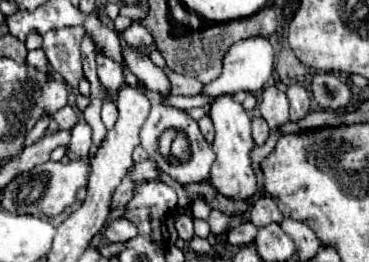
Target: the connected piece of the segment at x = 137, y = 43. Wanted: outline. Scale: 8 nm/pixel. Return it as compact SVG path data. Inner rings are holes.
M134 22L130 28L126 28L126 30L122 32L122 40L124 40L128 46L138 48L138 50L144 50L144 48L148 48L148 46L154 42L150 30L144 28L140 22Z

